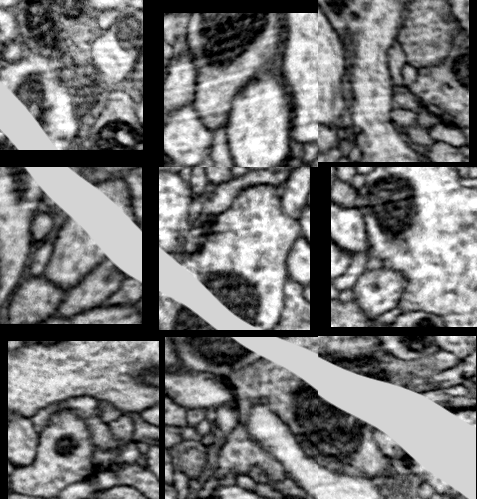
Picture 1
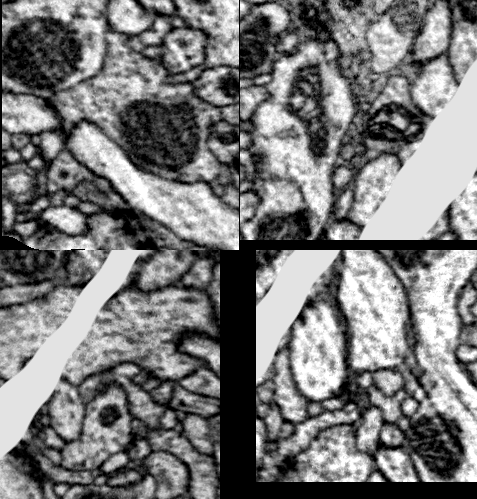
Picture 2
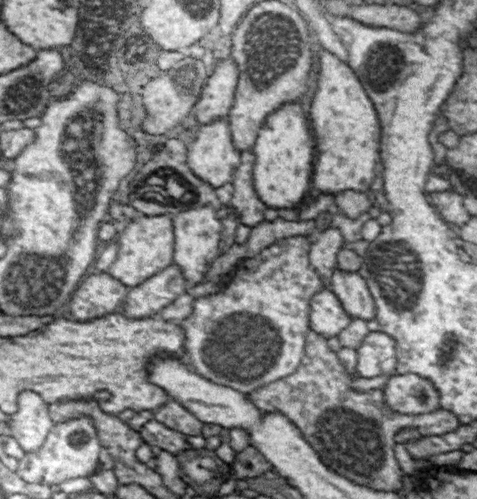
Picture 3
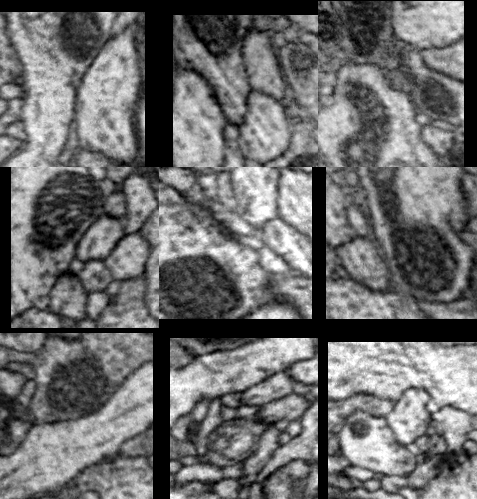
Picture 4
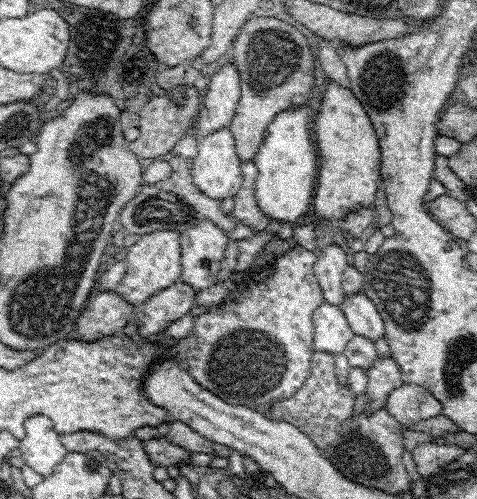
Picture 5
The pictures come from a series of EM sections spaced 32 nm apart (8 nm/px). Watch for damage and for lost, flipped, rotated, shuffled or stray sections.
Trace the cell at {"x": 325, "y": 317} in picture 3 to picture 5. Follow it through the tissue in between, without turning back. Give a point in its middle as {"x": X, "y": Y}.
{"x": 333, "y": 334}

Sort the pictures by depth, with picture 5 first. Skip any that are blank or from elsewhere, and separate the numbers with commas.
5, 4, 3, 2, 1

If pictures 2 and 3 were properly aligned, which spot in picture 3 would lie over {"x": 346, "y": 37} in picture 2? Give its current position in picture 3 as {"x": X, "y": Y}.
{"x": 124, "y": 92}

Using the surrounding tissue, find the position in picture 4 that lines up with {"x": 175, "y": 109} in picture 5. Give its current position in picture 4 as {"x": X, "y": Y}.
{"x": 307, "y": 73}

